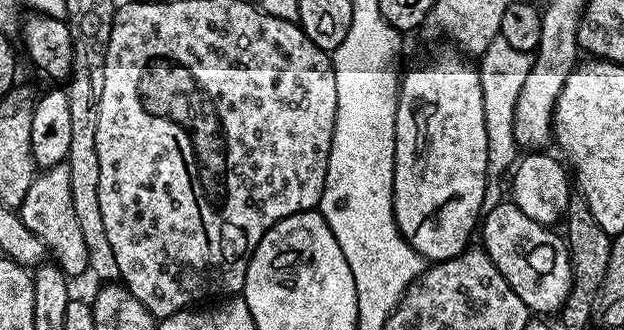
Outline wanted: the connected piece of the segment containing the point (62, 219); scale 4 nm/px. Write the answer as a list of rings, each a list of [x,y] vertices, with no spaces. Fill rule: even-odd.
[[[67,162],[41,170],[26,193],[26,201],[18,208],[20,219],[44,243],[57,267],[69,277],[88,271],[86,241],[82,238],[82,228],[78,226],[78,216],[74,214],[74,197],[70,197],[70,169]]]

